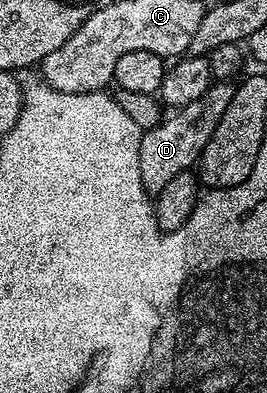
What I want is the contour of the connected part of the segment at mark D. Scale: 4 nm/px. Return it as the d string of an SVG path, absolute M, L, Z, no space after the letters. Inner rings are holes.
M231 82L212 83L201 98L172 111L157 126L144 131L139 147L139 165L141 182L148 194L160 192L165 182L171 181L177 174L192 171L198 165L199 155L205 150L213 130L217 130L217 122L221 122L221 114L225 114L235 90L236 85Z

